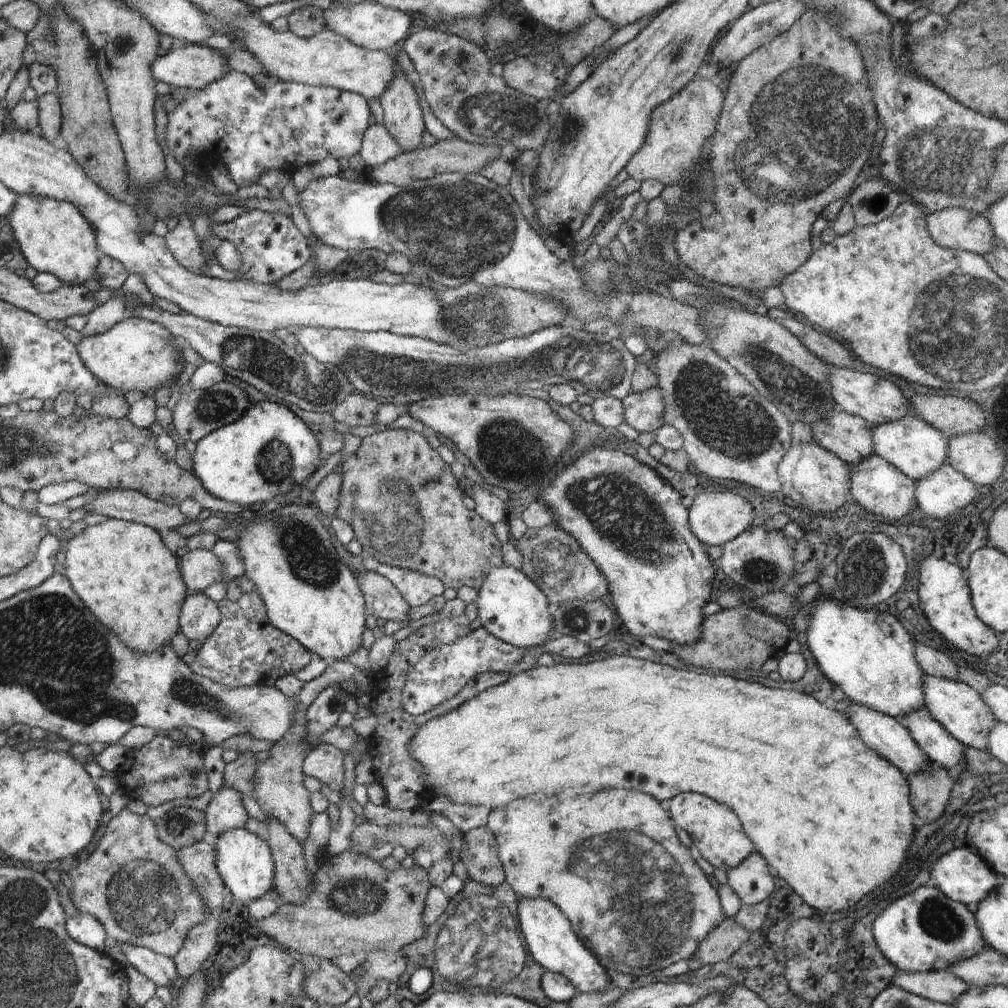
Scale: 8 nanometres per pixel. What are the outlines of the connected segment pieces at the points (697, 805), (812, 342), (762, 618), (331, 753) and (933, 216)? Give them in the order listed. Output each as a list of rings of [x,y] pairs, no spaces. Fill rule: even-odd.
[[[677,794],[670,799],[668,813],[686,834],[690,835],[694,852],[699,852],[715,868],[724,871],[737,867],[747,856],[756,852],[754,844],[744,832],[740,820],[734,816],[732,810],[728,810],[722,804],[716,804],[714,800],[702,796],[702,794]]]
[[[786,312],[775,313],[775,319],[778,321],[790,334],[793,334],[800,342],[812,353],[815,354],[820,360],[823,360],[830,367],[838,367],[839,369],[852,369],[854,366],[854,358],[850,357],[850,354],[846,348],[836,340],[828,337],[828,335],[816,331],[809,324],[803,324],[802,319],[798,321],[793,314]]]
[[[740,605],[733,609],[722,609],[720,612],[705,618],[702,627],[700,640],[693,645],[677,645],[682,646],[681,650],[676,652],[676,656],[682,658],[686,664],[702,667],[703,669],[718,669],[720,671],[727,670],[760,670],[762,665],[768,658],[780,656],[784,653],[784,648],[789,642],[792,628],[788,622],[778,617],[767,615],[762,610],[756,610],[746,605]]]
[[[328,743],[316,745],[302,763],[305,776],[321,780],[332,790],[344,791],[344,753]]]
[[[952,207],[927,214],[925,221],[933,242],[947,249],[984,256],[1001,244],[984,215],[963,208]]]

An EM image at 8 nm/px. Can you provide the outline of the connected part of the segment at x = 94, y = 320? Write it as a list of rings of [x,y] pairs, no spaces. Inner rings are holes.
[[[120,290],[112,291],[111,298],[87,316],[86,326],[82,330],[84,337],[101,335],[126,318],[122,295]]]

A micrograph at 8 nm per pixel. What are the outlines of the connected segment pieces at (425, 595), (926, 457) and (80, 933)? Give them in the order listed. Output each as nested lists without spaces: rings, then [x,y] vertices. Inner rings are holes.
[[[366,553],[362,554],[362,558],[366,569],[392,581],[410,607],[426,604],[428,600],[432,600],[434,596],[440,596],[445,590],[444,583],[439,578],[420,571],[411,571],[381,563]]]
[[[916,416],[872,426],[871,435],[875,454],[913,481],[919,481],[947,462],[948,439],[937,428]]]
[[[81,912],[65,921],[65,929],[72,940],[101,953],[109,941],[102,923],[88,913]]]

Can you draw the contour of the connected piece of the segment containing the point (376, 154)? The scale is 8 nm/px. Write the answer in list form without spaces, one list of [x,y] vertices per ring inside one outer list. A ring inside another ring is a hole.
[[[370,125],[361,142],[360,154],[364,156],[366,165],[377,167],[387,160],[396,158],[401,152],[401,147],[388,134],[383,125]]]

